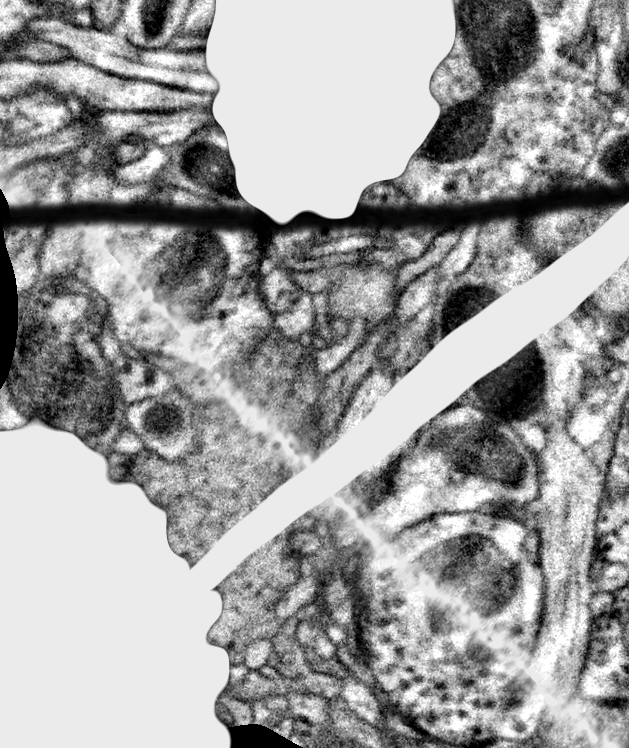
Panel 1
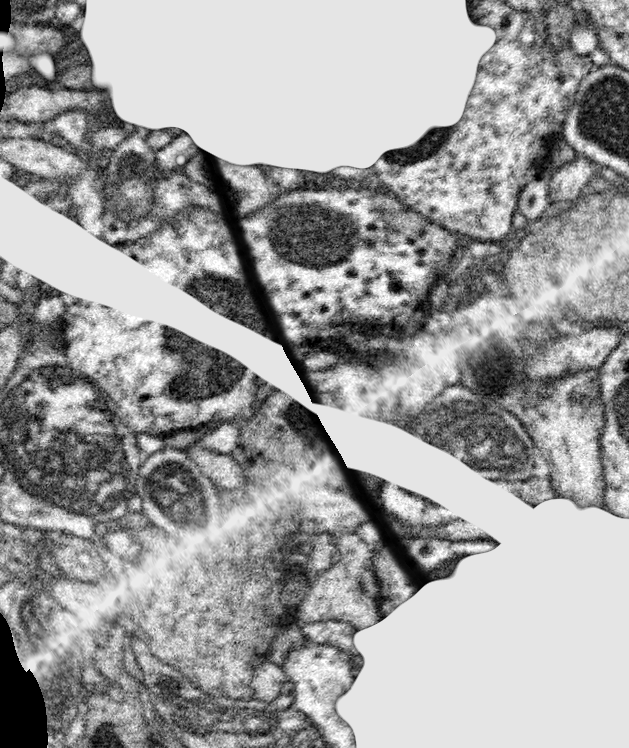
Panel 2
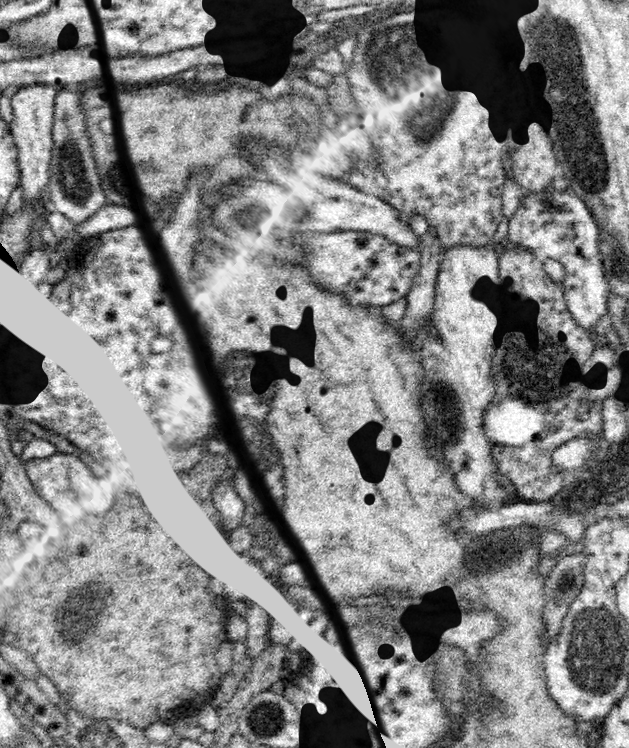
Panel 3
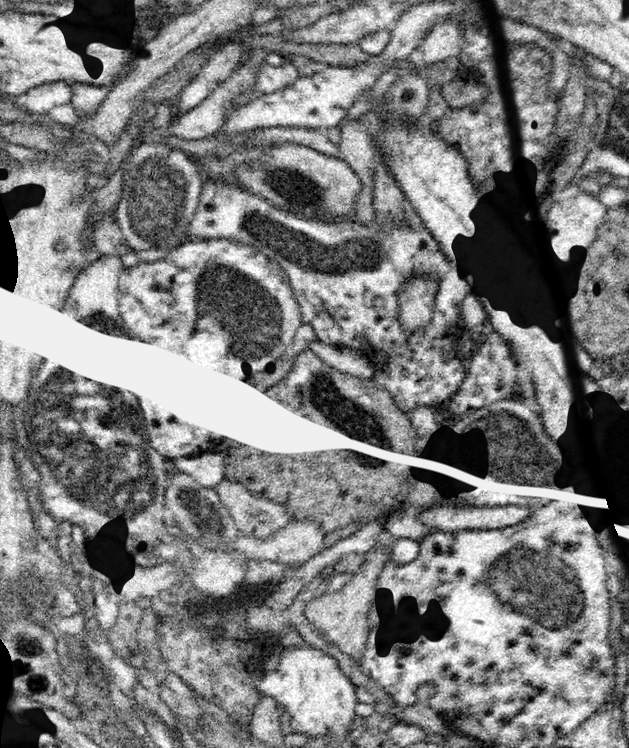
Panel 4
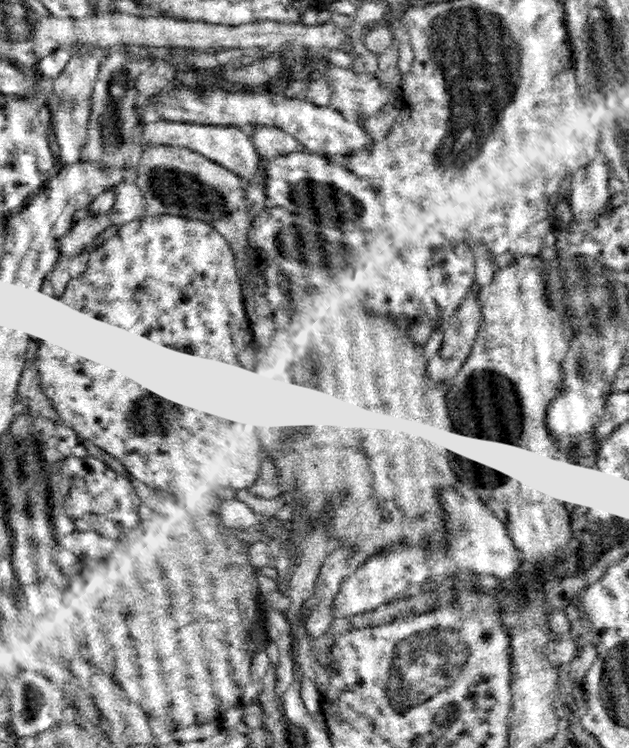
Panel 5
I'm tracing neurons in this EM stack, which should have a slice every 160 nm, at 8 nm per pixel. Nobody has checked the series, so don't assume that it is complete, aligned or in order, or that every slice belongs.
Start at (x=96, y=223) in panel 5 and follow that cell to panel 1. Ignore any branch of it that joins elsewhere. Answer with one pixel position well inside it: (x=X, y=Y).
(x=145, y=170)

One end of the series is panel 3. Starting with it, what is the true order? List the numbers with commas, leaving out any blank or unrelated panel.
3, 5, 1, 2, 4

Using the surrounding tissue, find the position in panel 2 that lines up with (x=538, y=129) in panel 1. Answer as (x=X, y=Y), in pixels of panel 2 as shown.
(x=520, y=99)

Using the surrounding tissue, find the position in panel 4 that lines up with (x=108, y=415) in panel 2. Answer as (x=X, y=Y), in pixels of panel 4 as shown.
(x=137, y=426)

